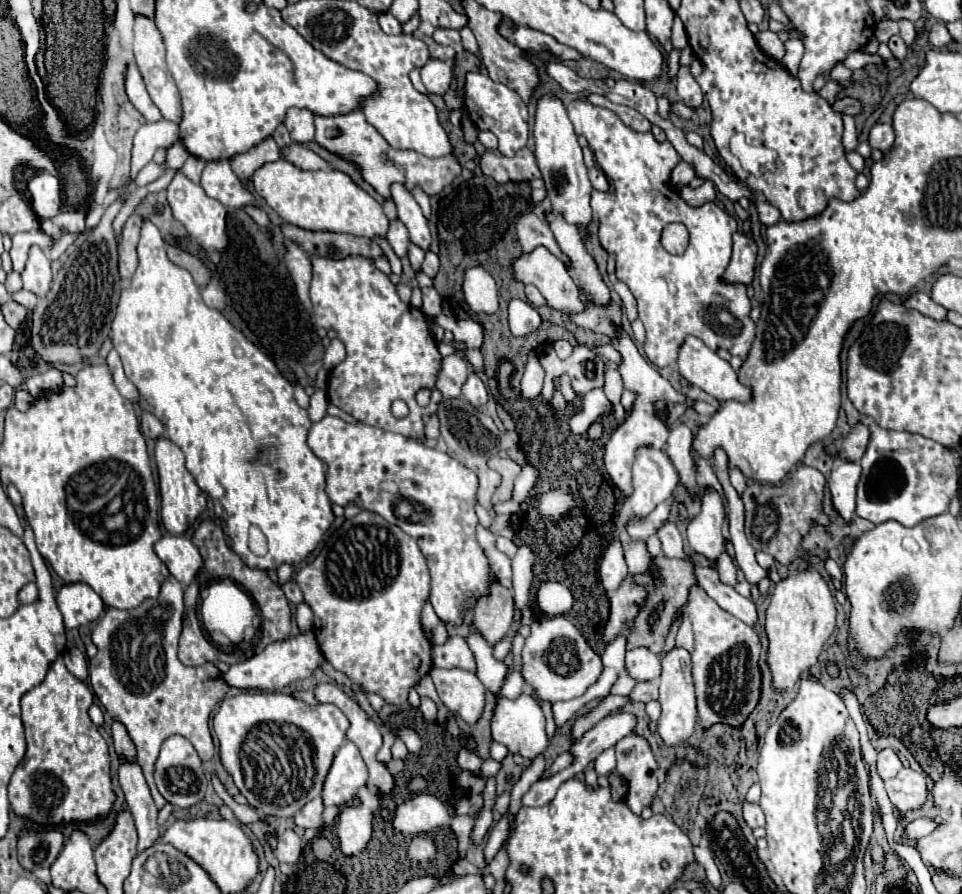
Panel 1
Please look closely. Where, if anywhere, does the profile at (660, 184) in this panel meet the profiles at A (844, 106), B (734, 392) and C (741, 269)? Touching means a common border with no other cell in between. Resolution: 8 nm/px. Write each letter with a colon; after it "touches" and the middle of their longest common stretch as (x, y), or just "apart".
A: apart
B: touches (695, 337)
C: touches (728, 264)

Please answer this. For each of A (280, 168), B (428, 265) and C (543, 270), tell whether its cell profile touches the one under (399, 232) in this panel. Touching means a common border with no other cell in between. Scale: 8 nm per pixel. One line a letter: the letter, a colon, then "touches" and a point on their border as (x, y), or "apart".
A: touches (387, 228)
B: apart
C: apart

